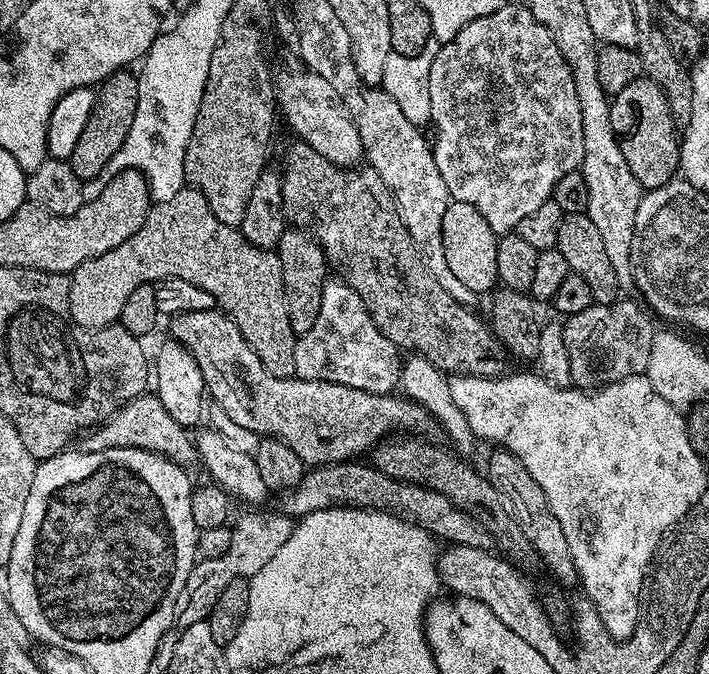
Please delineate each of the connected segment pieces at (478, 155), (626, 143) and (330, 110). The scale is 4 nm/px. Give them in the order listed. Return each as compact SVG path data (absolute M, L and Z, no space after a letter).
M505 2L494 14L486 18L478 18L470 22L460 31L455 38L441 43L435 49L432 65L430 66L430 110L432 118L431 127L436 127L436 140L432 144L434 162L438 162L438 174L442 174L442 182L446 182L446 190L452 200L466 202L490 222L492 229L498 234L511 233L526 218L526 214L534 214L542 202L552 199L554 186L558 186L560 178L566 178L566 174L579 169L584 157L584 147L582 146L582 106L578 104L578 90L574 84L572 70L566 58L562 58L562 50L554 42L550 30L530 14L530 10L524 7L523 3Z
M647 78L635 80L626 86L626 90L611 97L610 126L626 158L626 166L630 166L630 174L638 178L641 189L662 188L677 175L682 136L676 127L676 119L670 114L666 94L658 90L654 81Z
M307 70L300 72L284 72L275 77L276 103L279 115L297 132L303 143L309 144L322 158L334 162L340 168L352 168L361 163L364 156L362 138L358 134L358 126L354 126L354 118L350 110L346 110L346 102L334 94L334 86L326 82L326 78L318 78L318 74Z

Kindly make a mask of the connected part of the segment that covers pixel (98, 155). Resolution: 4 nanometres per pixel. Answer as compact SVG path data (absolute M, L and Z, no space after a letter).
M128 70L110 74L96 92L96 105L92 107L90 118L86 122L86 130L82 130L82 138L78 138L74 146L74 154L70 161L74 174L85 182L91 182L95 176L108 172L108 163L118 150L122 150L122 142L126 142L126 134L130 134L130 125L134 123L134 110L138 110L138 82L136 76Z

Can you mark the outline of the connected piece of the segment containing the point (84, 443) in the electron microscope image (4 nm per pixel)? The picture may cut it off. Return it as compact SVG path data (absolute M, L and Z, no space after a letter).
M152 390L125 402L110 418L83 433L78 443L81 452L109 452L123 448L141 448L147 452L157 452L159 456L165 456L185 470L191 469L191 464L195 465L198 460L193 433L185 425L170 418L170 410L162 406L159 396Z

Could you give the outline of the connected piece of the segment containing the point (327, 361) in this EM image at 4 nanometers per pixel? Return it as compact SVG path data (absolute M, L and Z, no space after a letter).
M332 278L322 290L318 318L294 346L296 376L302 380L329 380L342 386L354 386L370 394L386 396L397 391L400 383L402 352L370 318L362 298L339 278Z

